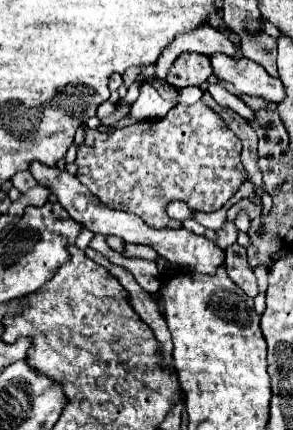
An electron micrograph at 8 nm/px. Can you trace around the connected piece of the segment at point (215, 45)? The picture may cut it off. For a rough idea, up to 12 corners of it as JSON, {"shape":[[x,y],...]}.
{"shape":[[212,26],[178,34],[156,62],[164,80],[184,52],[234,54],[232,42]]}

